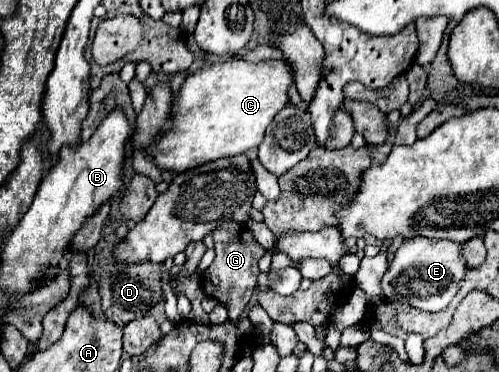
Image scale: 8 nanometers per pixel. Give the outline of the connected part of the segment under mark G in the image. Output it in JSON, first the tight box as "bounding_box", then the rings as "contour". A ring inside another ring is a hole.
{"bounding_box":[205,222,265,322],"contour":[[[239,222],[221,224],[213,232],[213,240],[215,240],[215,260],[209,266],[209,270],[205,272],[205,280],[209,280],[209,286],[207,286],[209,294],[207,296],[213,296],[221,304],[225,304],[229,310],[229,319],[237,322],[241,318],[245,306],[249,304],[253,290],[257,286],[257,276],[259,276],[257,262],[265,254],[265,250],[257,244],[251,230]]]}

